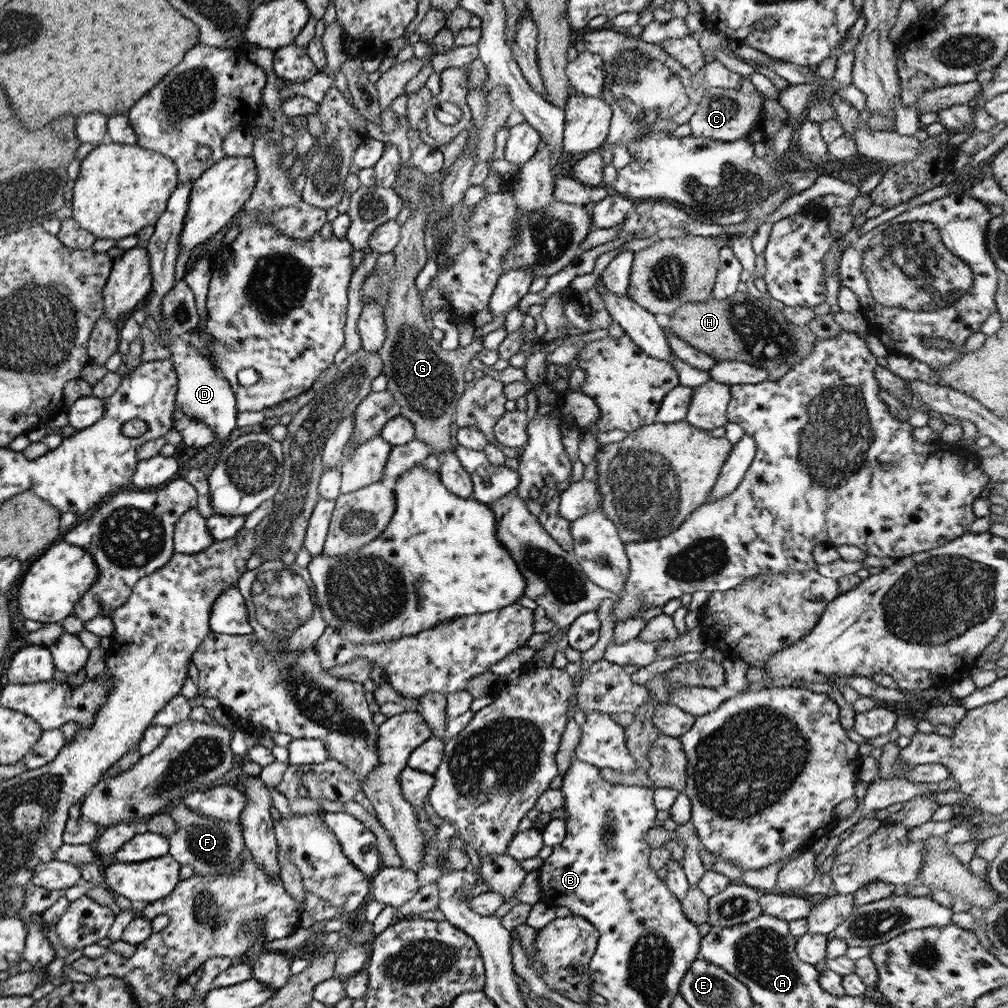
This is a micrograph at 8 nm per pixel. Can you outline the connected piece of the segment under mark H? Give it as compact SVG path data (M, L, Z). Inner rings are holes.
M739 291L723 300L709 298L682 304L669 316L665 328L689 346L719 361L739 361L767 371L783 364L794 367L817 341L807 325L791 324L779 309L765 306L761 300Z

